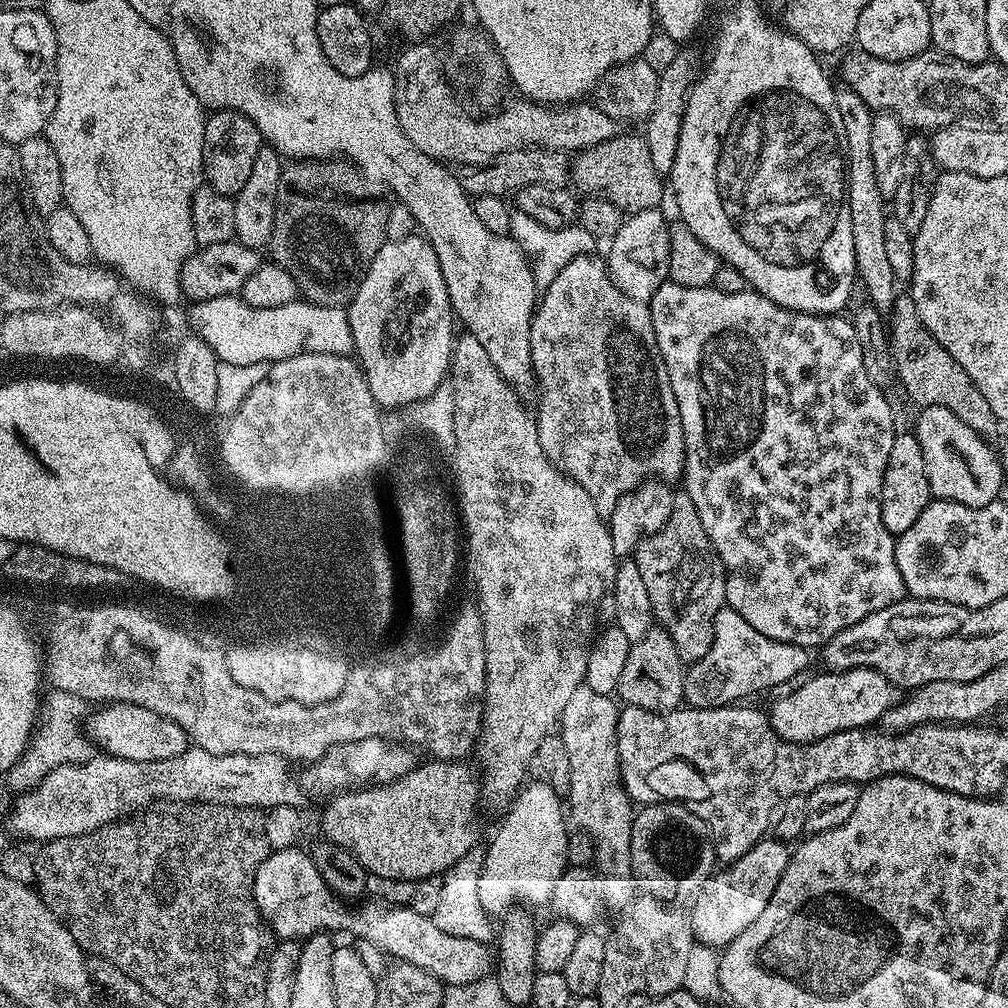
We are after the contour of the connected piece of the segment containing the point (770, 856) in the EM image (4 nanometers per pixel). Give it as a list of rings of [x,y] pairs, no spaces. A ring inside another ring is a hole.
[[[765,838],[755,844],[750,850],[746,850],[746,854],[742,854],[742,858],[731,861],[727,866],[709,876],[703,888],[696,893],[691,901],[692,912],[687,913],[688,925],[692,927],[692,934],[696,944],[705,944],[708,948],[723,950],[728,947],[730,942],[734,942],[734,938],[738,938],[738,934],[742,934],[742,930],[746,930],[746,926],[751,926],[758,914],[762,914],[762,910],[766,910],[766,902],[770,902],[770,898],[774,894],[774,886],[778,886],[778,878],[782,878],[782,874],[788,865],[788,857],[790,848],[785,841],[779,838]]]

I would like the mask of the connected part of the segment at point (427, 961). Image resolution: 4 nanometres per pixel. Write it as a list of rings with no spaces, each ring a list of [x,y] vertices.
[[[293,846],[290,848],[278,848],[272,851],[269,851],[268,857],[261,862],[256,868],[256,875],[252,877],[252,882],[250,885],[250,899],[253,904],[256,906],[257,912],[260,913],[261,921],[269,929],[272,928],[277,932],[278,935],[282,936],[285,941],[292,942],[295,941],[295,936],[300,936],[299,938],[307,938],[312,935],[314,932],[326,932],[329,934],[337,934],[336,932],[344,931],[344,932],[353,932],[353,937],[356,940],[365,940],[366,942],[374,942],[374,946],[378,946],[380,951],[384,953],[385,957],[395,958],[397,960],[401,960],[402,962],[410,962],[414,966],[418,966],[419,968],[425,968],[428,973],[430,973],[434,978],[438,978],[440,980],[441,985],[447,986],[452,984],[466,984],[472,983],[475,980],[479,980],[482,977],[487,977],[489,973],[493,971],[494,968],[494,952],[491,947],[487,943],[482,941],[475,940],[470,937],[454,937],[453,934],[446,934],[443,930],[438,930],[437,926],[432,921],[431,916],[423,916],[422,914],[418,914],[414,910],[410,910],[409,908],[397,908],[393,905],[386,904],[383,902],[372,902],[376,904],[364,904],[361,908],[347,908],[345,901],[343,899],[337,898],[332,895],[332,891],[328,889],[326,884],[322,882],[322,876],[318,874],[318,866],[314,866],[314,862],[312,861],[311,855],[307,851],[299,852],[299,847]]]

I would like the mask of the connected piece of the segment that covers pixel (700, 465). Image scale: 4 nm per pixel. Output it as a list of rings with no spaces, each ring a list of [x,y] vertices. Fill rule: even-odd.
[[[665,282],[654,294],[650,302],[652,310],[652,321],[654,322],[654,334],[658,342],[658,350],[666,362],[666,370],[670,374],[670,386],[674,386],[674,398],[678,402],[678,414],[682,418],[682,430],[684,431],[684,474],[682,477],[683,491],[690,494],[690,502],[694,502],[694,510],[698,510],[698,518],[702,518],[702,526],[706,526],[706,534],[714,546],[714,550],[720,555],[721,562],[724,563],[726,573],[726,594],[724,595],[727,607],[733,608],[758,634],[766,634],[766,638],[796,644],[799,648],[809,650],[819,649],[828,640],[834,638],[843,628],[850,627],[856,622],[861,622],[867,615],[874,614],[875,611],[883,610],[887,607],[905,599],[906,593],[902,574],[898,574],[896,565],[896,541],[897,537],[892,535],[886,526],[882,526],[882,478],[886,474],[886,458],[890,458],[890,446],[894,446],[894,438],[898,431],[896,420],[892,417],[892,404],[887,400],[885,389],[874,386],[870,382],[870,377],[866,375],[866,366],[862,366],[862,346],[858,342],[858,334],[854,334],[854,326],[851,319],[843,315],[835,316],[815,316],[809,312],[791,312],[789,308],[778,306],[770,302],[770,298],[759,296],[751,290],[742,294],[722,294],[717,288],[711,286],[706,288],[687,288],[678,286],[671,282]]]

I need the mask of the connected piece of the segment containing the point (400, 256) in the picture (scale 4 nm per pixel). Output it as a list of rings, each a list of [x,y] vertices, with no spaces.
[[[413,234],[404,240],[388,240],[385,242],[378,250],[376,257],[370,262],[368,269],[364,271],[364,277],[360,280],[358,287],[356,287],[356,293],[348,301],[346,309],[348,311],[350,334],[353,335],[355,359],[360,367],[363,368],[364,377],[370,386],[370,394],[375,398],[377,405],[381,409],[401,408],[404,404],[418,402],[420,399],[427,398],[428,395],[445,383],[452,363],[452,342],[454,339],[452,324],[454,325],[454,313],[452,303],[448,297],[448,291],[446,290],[446,278],[442,278],[442,266],[438,266],[438,254],[434,250],[432,243],[429,240],[425,240],[423,235]]]

